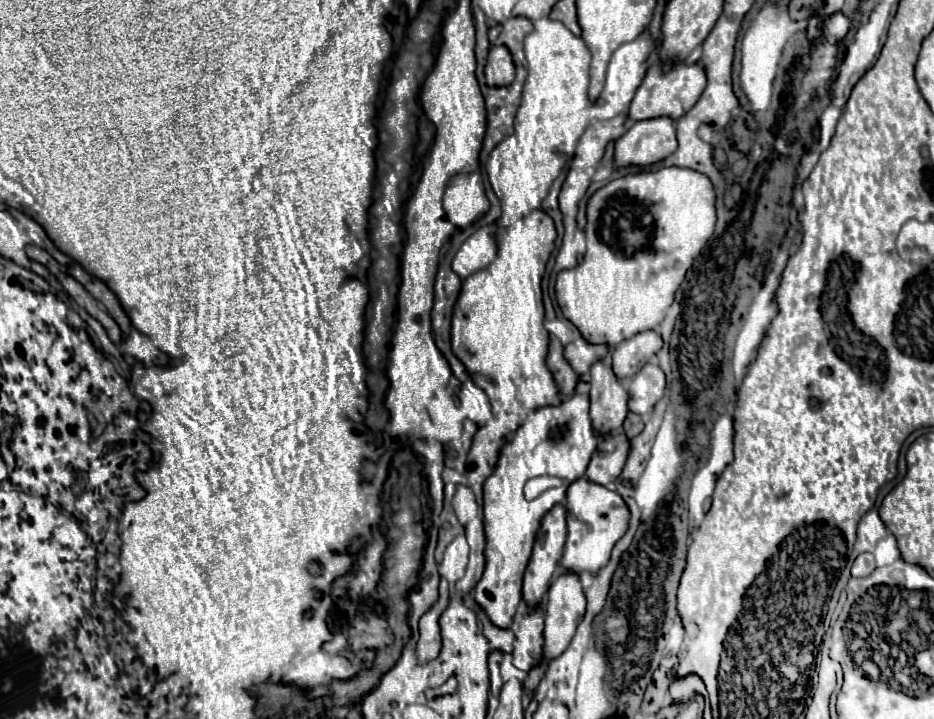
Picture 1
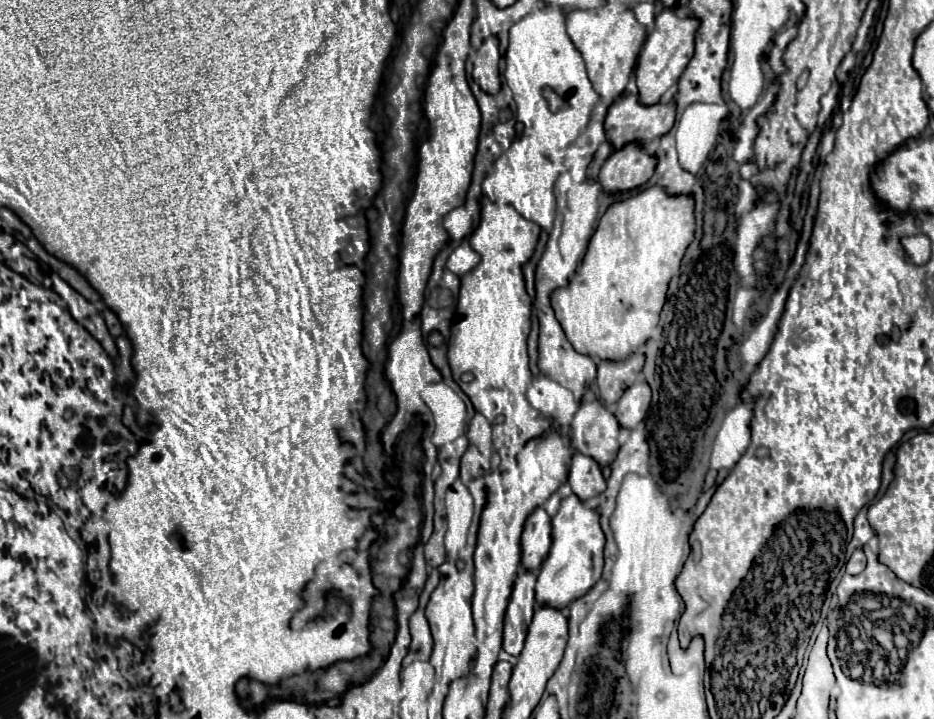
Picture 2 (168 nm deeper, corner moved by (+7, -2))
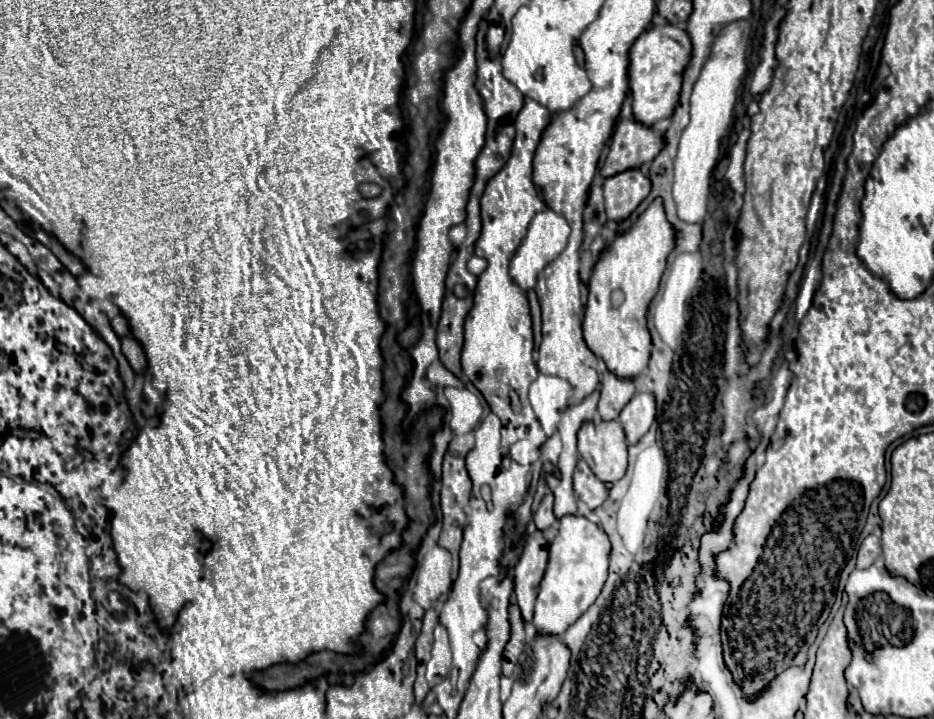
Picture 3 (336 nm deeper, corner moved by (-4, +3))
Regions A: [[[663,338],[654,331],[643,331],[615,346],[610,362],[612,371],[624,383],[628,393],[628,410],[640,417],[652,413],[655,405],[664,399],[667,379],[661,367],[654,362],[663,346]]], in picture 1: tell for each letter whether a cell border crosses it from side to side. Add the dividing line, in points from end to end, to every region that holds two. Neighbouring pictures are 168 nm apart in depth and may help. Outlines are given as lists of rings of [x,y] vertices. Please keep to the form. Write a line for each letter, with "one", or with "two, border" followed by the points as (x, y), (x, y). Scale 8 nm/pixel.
A: two, border (654, 362), (644, 364), (625, 383)

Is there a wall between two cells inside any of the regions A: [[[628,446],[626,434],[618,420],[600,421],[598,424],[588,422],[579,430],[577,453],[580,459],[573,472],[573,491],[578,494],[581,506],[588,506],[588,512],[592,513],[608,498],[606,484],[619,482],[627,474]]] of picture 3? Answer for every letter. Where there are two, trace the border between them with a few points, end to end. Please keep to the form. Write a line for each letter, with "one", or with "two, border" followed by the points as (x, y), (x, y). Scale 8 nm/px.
A: two, border (580, 458), (591, 471), (605, 484)

